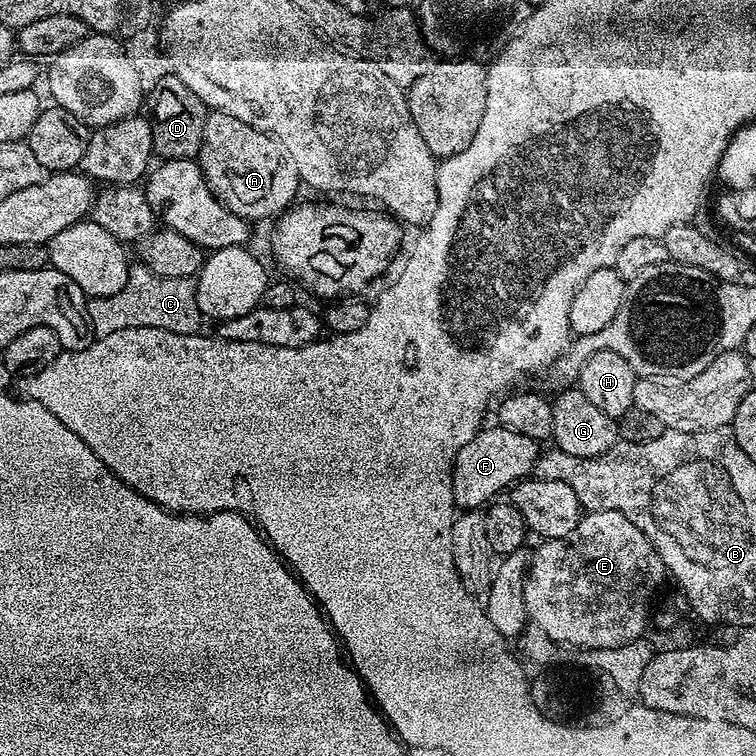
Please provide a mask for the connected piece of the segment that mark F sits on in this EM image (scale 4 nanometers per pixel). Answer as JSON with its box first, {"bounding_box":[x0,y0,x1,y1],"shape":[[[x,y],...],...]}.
{"bounding_box":[452,426,541,510],"shape":[[[499,426],[481,427],[473,440],[466,442],[452,466],[452,497],[460,510],[480,510],[495,501],[500,491],[511,489],[521,480],[533,475],[541,445],[526,434],[514,434],[514,430]]]}

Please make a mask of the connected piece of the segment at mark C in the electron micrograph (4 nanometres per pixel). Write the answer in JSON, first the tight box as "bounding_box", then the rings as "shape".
{"bounding_box":[88,266,202,337],"shape":[[[143,266],[128,269],[126,286],[113,296],[98,296],[88,301],[88,313],[93,337],[114,334],[114,330],[130,330],[138,326],[170,330],[174,334],[197,335],[201,331],[202,315],[196,301],[196,286],[192,280],[171,280],[154,274]]]}

